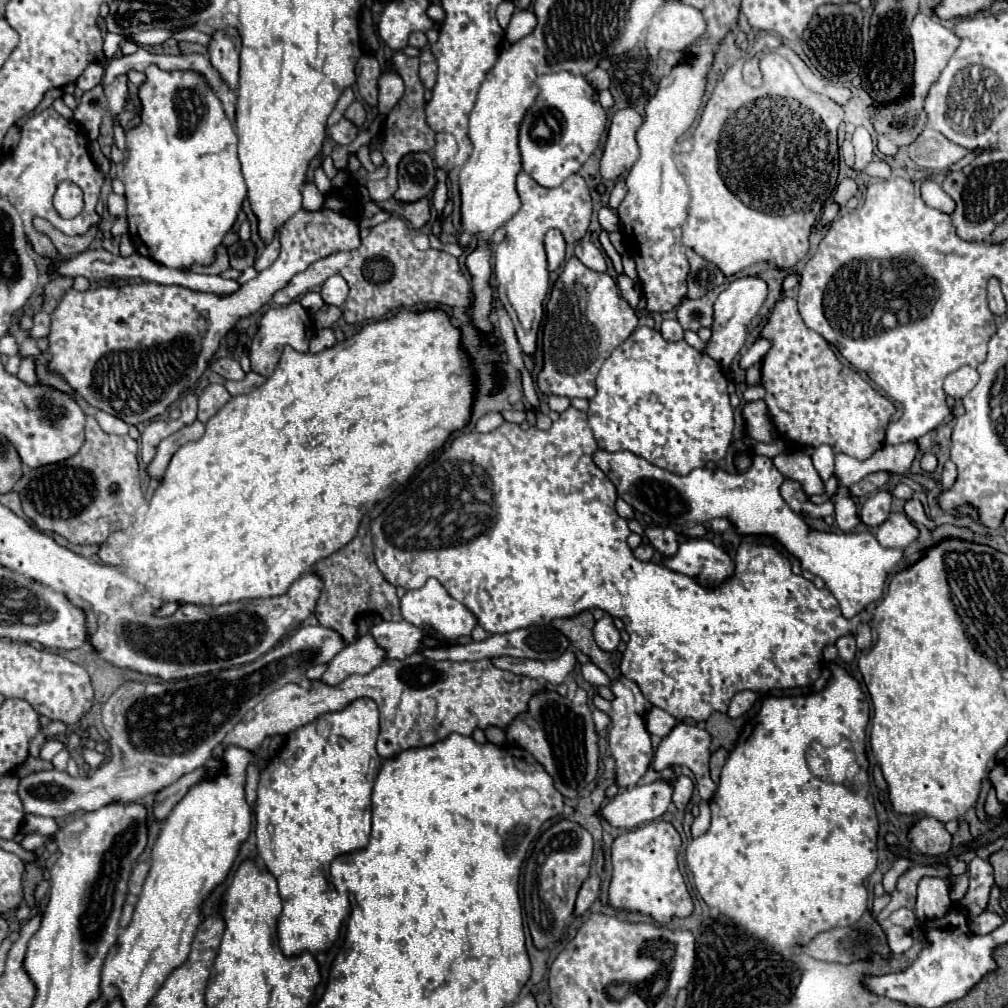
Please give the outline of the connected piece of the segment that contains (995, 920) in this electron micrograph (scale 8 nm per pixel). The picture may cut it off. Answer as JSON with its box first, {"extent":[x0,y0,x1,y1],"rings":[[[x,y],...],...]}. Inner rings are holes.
{"extent":[970,912,1004,934],"rings":[[[982,912],[980,916],[972,918],[970,920],[970,930],[974,934],[988,934],[992,932],[994,928],[998,928],[1004,920],[998,916],[998,914],[992,914],[992,912]]]}

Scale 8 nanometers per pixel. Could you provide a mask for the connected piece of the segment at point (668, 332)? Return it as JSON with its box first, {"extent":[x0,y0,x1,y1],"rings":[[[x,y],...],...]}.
{"extent":[660,320,684,342],"rings":[[[664,320],[660,332],[662,332],[664,340],[668,340],[668,342],[674,342],[674,340],[682,340],[684,338],[684,330],[678,324],[678,320]]]}

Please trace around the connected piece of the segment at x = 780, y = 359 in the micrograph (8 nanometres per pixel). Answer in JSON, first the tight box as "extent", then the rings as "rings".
{"extent":[762,298,896,460],"rings":[[[782,298],[776,302],[762,336],[772,340],[772,348],[762,362],[762,386],[768,392],[766,402],[772,422],[782,438],[796,446],[830,444],[834,452],[844,452],[858,460],[880,450],[886,426],[896,410],[894,404],[858,372],[840,364],[830,344],[804,324],[796,300]]]}

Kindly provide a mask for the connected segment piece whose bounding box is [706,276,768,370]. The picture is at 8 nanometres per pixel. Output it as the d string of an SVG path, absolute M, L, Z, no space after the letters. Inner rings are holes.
M744 276L744 278L734 278L732 284L728 284L728 288L724 292L720 292L716 304L714 304L714 324L712 324L712 338L706 344L706 354L710 354L712 358L716 358L724 370L728 370L736 358L736 354L742 350L744 346L744 338L746 338L746 326L748 322L756 316L756 312L760 310L760 306L766 300L766 282L758 276Z

